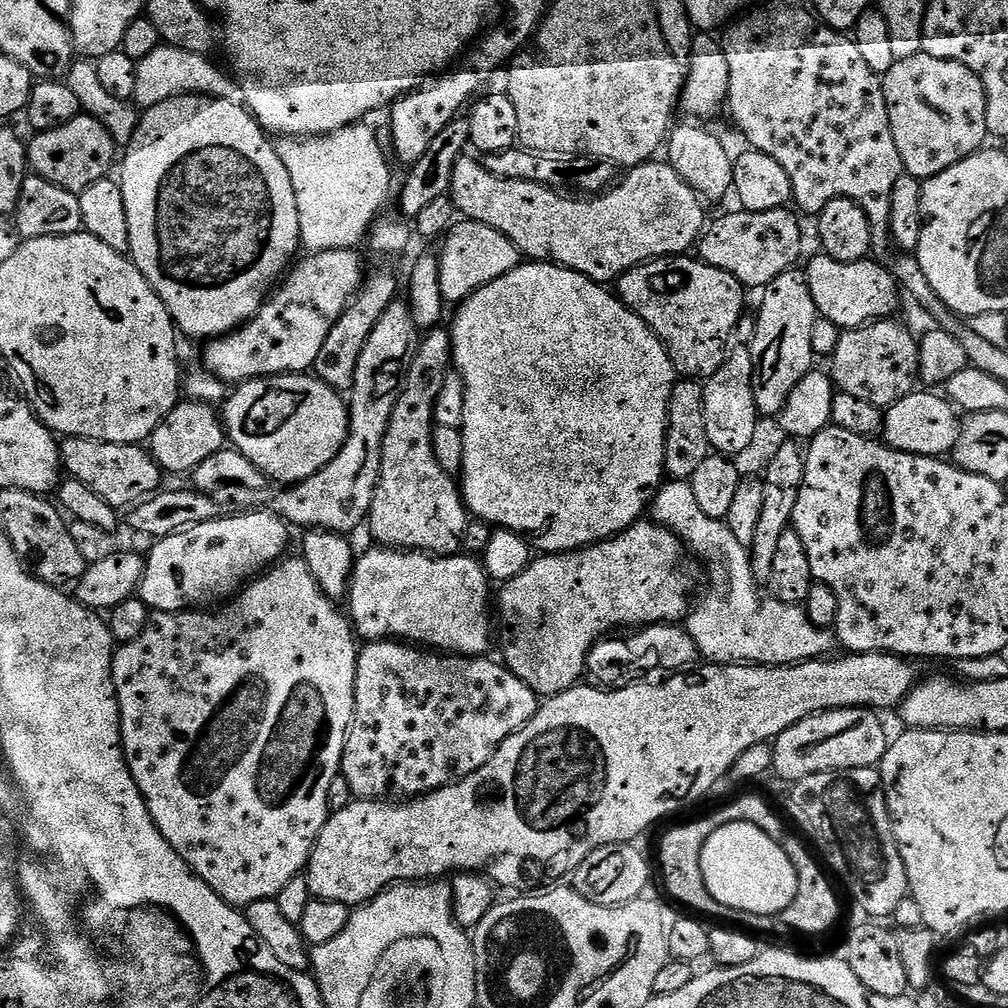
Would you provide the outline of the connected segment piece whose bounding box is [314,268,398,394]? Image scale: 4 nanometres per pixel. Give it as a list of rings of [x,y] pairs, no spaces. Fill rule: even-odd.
[[[380,268],[372,277],[370,276],[361,283],[348,308],[338,318],[338,322],[334,322],[334,330],[326,334],[326,342],[322,342],[322,350],[318,350],[318,358],[314,365],[316,379],[329,384],[341,394],[351,389],[354,382],[354,370],[358,370],[358,358],[362,358],[362,346],[366,346],[366,338],[370,338],[386,306],[392,304],[398,296],[396,276],[390,269]]]

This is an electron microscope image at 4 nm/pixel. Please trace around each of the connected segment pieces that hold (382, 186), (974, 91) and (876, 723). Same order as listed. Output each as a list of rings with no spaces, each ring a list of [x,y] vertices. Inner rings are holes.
[[[361,122],[358,124],[351,124],[350,126],[346,126],[342,130],[334,130],[333,132],[331,132],[330,134],[326,134],[325,136],[310,136],[307,138],[280,138],[275,141],[276,153],[278,154],[278,158],[282,158],[282,166],[286,166],[286,170],[290,174],[290,182],[294,182],[294,194],[296,195],[296,201],[298,202],[298,214],[300,215],[300,243],[301,245],[303,245],[305,249],[308,248],[307,251],[309,253],[325,252],[326,250],[338,250],[339,248],[355,249],[357,247],[356,243],[358,243],[359,240],[361,243],[361,241],[365,239],[366,233],[368,229],[371,227],[373,220],[377,219],[378,213],[381,211],[381,209],[379,210],[379,208],[382,207],[383,204],[386,203],[388,200],[388,191],[390,191],[392,188],[392,172],[390,169],[388,169],[389,157],[386,155],[386,152],[386,157],[384,157],[384,152],[382,149],[380,149],[380,144],[378,141],[376,141],[375,134],[372,133],[366,125],[367,123]]]
[[[917,54],[910,58],[895,60],[890,70],[883,73],[882,83],[886,110],[890,118],[890,130],[894,134],[894,146],[898,146],[898,154],[902,158],[907,175],[914,176],[921,182],[926,181],[985,147],[984,140],[989,139],[986,126],[988,99],[980,79],[966,66],[942,58]]]
[[[835,708],[833,712],[818,712],[790,726],[772,744],[775,775],[787,782],[795,782],[819,772],[879,765],[888,749],[890,735],[876,716],[879,715],[870,708]]]

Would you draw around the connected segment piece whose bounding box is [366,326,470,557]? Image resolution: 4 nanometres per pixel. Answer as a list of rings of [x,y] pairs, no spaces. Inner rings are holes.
[[[437,326],[425,331],[413,351],[404,377],[404,389],[400,391],[382,442],[380,477],[366,521],[366,528],[372,531],[377,545],[427,552],[435,557],[455,556],[461,551],[460,539],[470,523],[470,513],[464,506],[461,485],[452,481],[455,480],[453,473],[438,466],[432,453],[438,386],[442,386],[444,373],[449,371],[451,364],[449,329]]]

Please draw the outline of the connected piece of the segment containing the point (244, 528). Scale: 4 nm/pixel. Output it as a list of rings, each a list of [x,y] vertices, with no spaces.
[[[271,510],[248,512],[245,516],[228,516],[188,528],[173,536],[157,539],[144,561],[144,577],[140,583],[139,599],[149,609],[158,612],[186,612],[201,606],[212,606],[225,596],[231,597],[241,586],[261,575],[285,555],[289,525]]]

